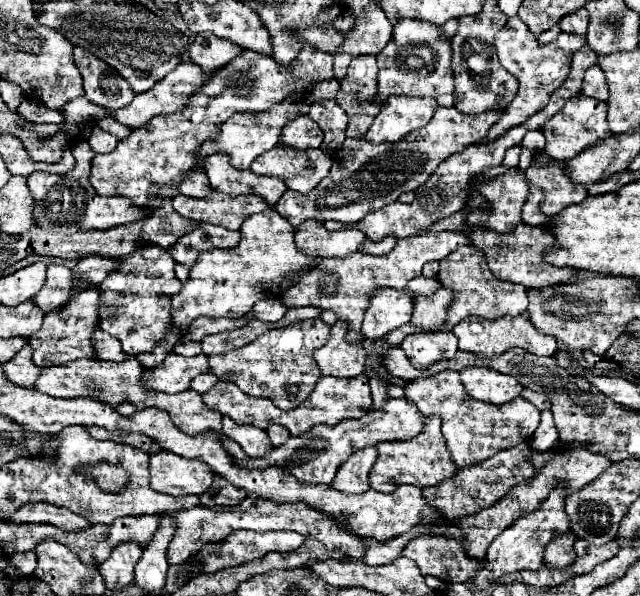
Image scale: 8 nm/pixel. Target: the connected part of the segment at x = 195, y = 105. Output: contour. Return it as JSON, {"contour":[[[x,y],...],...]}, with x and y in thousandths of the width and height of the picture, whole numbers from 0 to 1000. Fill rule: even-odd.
{"contour":[[[477,77],[477,84],[470,84],[470,91],[448,111],[430,104],[423,94],[383,84],[377,94],[364,97],[364,104],[339,117],[339,124],[298,161],[289,185],[267,195],[242,195],[220,215],[205,218],[202,232],[186,235],[177,255],[152,258],[142,275],[142,309],[155,329],[195,329],[214,346],[227,346],[233,336],[230,322],[239,309],[248,315],[273,315],[289,295],[308,285],[305,248],[336,228],[355,198],[370,188],[411,188],[427,174],[436,174],[452,158],[442,154],[445,141],[470,148],[517,131],[520,94],[489,84],[489,77]]]}

